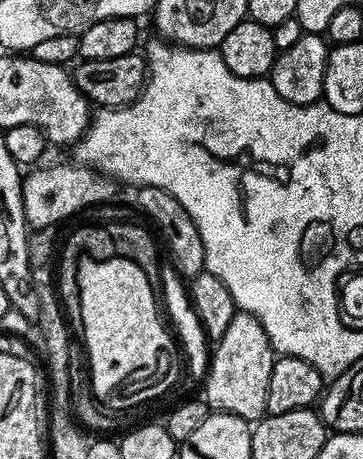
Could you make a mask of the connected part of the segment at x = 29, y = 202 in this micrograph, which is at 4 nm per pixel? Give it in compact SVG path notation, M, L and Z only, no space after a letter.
M69 162L69 164L52 164L49 168L36 166L32 172L23 177L22 202L29 229L50 228L60 226L63 220L71 218L75 212L88 208L91 204L104 204L118 189L117 181L110 176L103 176L94 168L85 164Z

